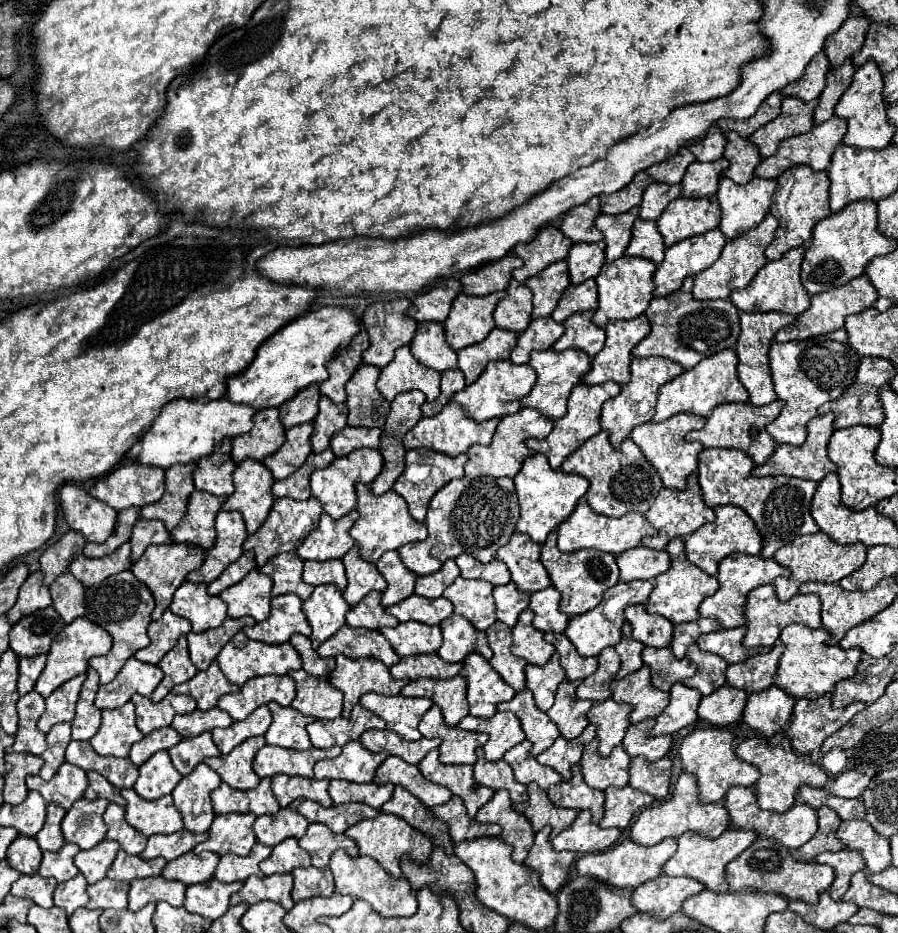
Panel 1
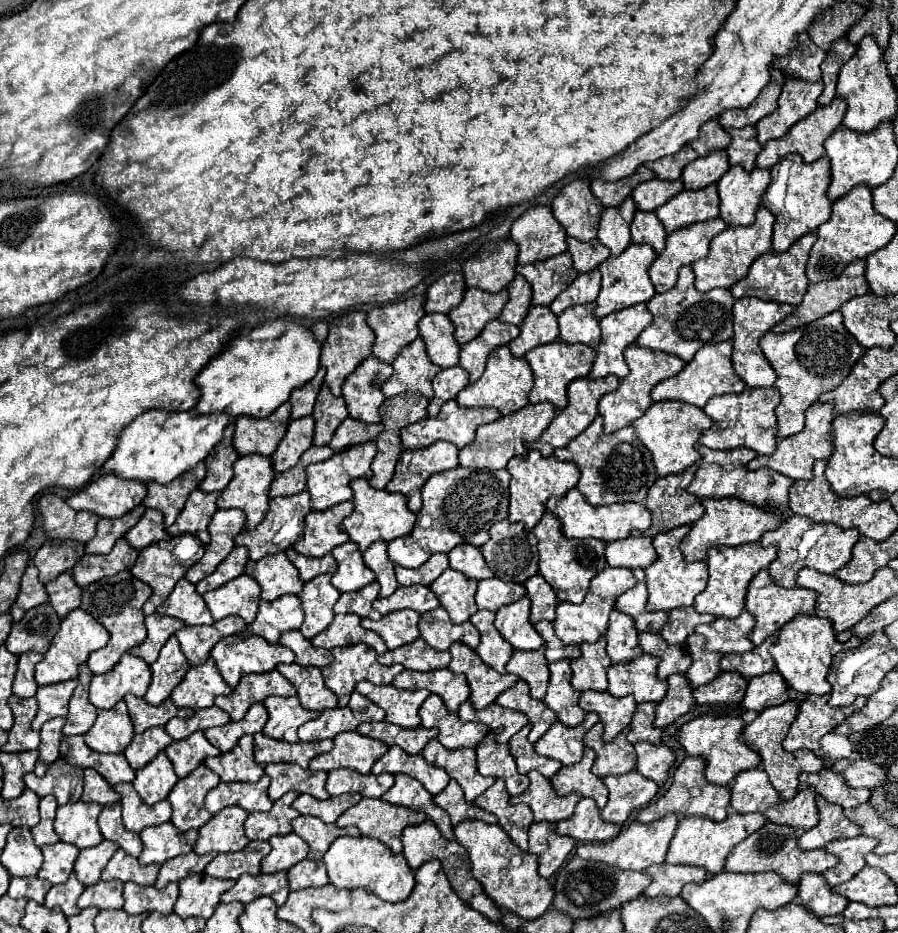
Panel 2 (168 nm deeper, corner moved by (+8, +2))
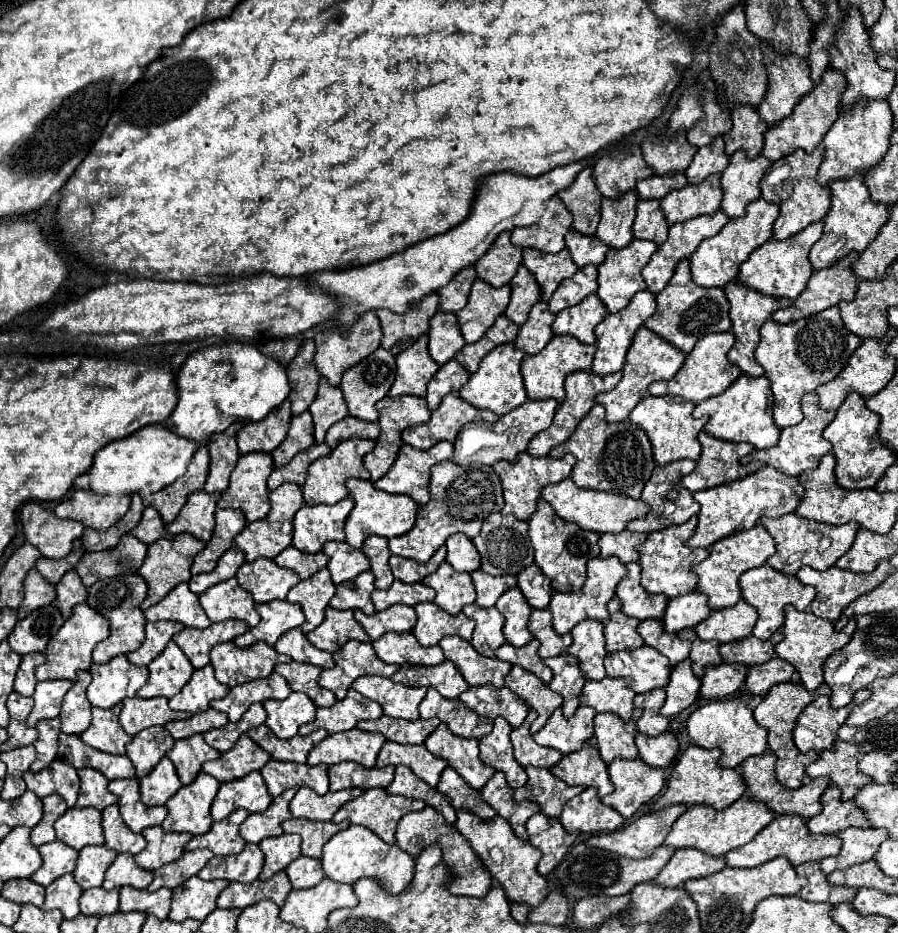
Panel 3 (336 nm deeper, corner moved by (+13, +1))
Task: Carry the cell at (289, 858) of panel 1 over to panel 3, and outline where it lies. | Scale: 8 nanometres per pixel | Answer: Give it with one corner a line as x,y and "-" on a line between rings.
281,834
277,838
261,840
261,850
265,854
265,866
259,874
261,880
269,880
279,870
285,870
293,860
301,856
301,836

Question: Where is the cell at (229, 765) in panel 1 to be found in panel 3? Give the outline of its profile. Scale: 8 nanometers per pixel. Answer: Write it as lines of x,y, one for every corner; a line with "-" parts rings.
243,734
229,752
223,752
217,760
205,762
203,772
211,774
219,782
233,782
249,772
261,770
269,760
271,756
267,756
267,752
263,752
247,734

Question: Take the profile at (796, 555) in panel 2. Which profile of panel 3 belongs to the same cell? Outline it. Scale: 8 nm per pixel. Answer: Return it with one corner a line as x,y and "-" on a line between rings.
785,514
775,520
759,520
759,524
763,524
767,528
767,532
773,536
773,540
777,542
777,552
767,560
767,564
787,576
795,576
799,572
799,568
777,568
777,566
801,566
801,568
811,566
819,572
829,570
851,548
855,534
859,530
859,524
855,524
855,522
831,526
831,524
823,524
823,522
803,520
795,514

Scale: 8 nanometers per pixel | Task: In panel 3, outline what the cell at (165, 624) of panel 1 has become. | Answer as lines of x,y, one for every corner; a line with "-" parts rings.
147,622
145,624
145,640
135,652
127,654
129,662
137,664
137,666
147,666
157,654
163,652
163,648
173,638
173,634
181,632
183,628
185,626
179,622

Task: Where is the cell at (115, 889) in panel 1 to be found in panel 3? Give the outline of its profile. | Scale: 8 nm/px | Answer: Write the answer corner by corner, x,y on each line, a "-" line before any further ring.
91,888
85,890
79,898
79,906
83,914
113,914
119,910
119,890

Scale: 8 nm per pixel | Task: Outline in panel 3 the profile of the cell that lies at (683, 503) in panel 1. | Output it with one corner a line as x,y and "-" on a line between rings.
677,460
677,462
671,462
667,464
665,468
655,468
651,478
647,480
645,488
643,488
643,496
641,500
649,504
649,514
639,518
639,520
633,520
631,524
627,524
627,530
631,532
645,532
645,534
651,534
655,530
663,530
671,524
683,524
687,522
691,516
697,516
699,514
699,504
693,500
693,494
683,488
681,484
681,478
685,474
689,474
693,470
693,462
691,460

